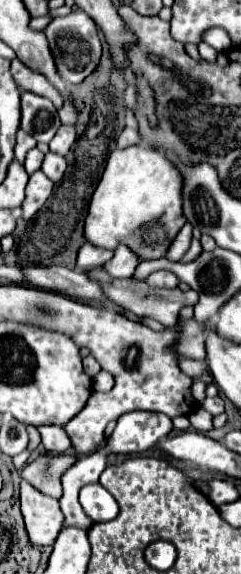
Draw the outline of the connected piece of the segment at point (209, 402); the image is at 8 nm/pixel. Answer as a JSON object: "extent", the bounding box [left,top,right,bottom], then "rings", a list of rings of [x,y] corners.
{"extent":[202,396,225,416],"rings":[[[220,396],[206,397],[202,407],[215,416],[225,411],[225,402]]]}

